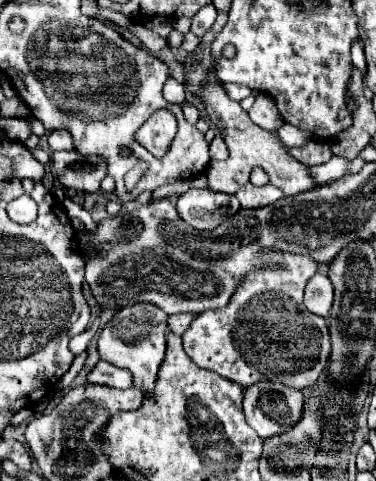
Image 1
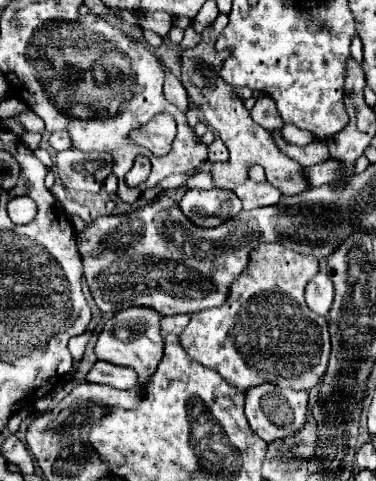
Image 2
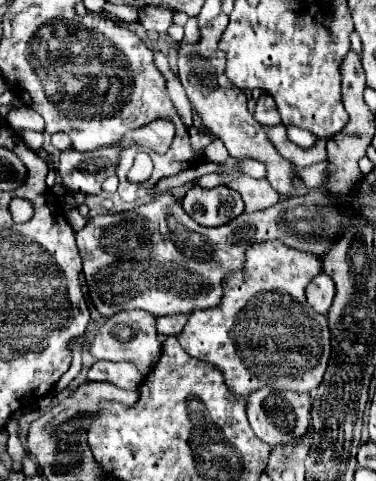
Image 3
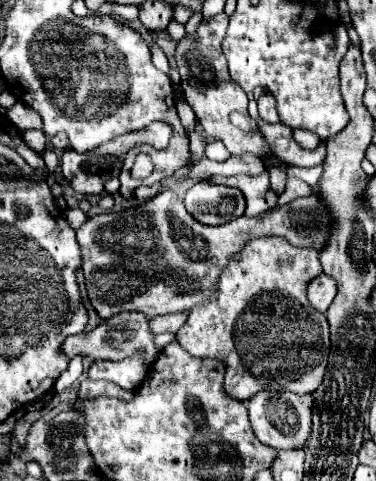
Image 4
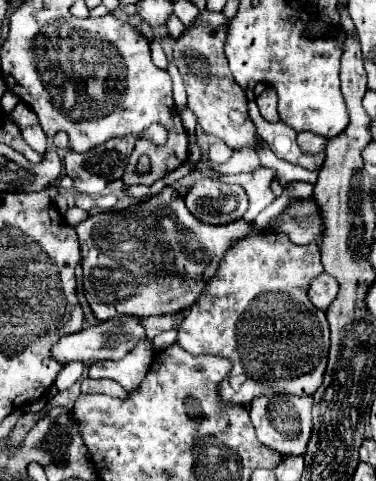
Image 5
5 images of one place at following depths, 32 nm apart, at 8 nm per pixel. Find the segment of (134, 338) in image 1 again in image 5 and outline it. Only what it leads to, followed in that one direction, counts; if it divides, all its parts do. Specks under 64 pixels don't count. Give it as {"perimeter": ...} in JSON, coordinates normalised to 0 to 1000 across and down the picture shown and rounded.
{"perimeter":[[[319,657],[309,665],[287,665],[287,669],[255,674],[245,682],[229,682],[218,690],[165,699],[165,707],[154,707],[138,719],[138,744],[160,748],[160,757],[181,757],[191,748],[213,748],[213,753],[239,753],[239,748],[245,753],[261,753],[261,748],[319,748],[319,744],[330,744],[356,723],[367,703],[388,703],[383,682],[372,678],[372,661]]]}

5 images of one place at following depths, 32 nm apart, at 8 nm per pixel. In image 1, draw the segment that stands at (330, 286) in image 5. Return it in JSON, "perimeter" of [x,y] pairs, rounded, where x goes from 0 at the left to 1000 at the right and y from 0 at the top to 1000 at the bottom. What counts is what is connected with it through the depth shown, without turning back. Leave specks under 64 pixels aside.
{"perimeter":[[[840,565],[819,590],[814,590],[814,611],[809,611],[809,636],[846,657],[872,661],[878,640],[883,640],[883,615],[888,615],[888,599],[883,586],[872,582],[867,565]]]}

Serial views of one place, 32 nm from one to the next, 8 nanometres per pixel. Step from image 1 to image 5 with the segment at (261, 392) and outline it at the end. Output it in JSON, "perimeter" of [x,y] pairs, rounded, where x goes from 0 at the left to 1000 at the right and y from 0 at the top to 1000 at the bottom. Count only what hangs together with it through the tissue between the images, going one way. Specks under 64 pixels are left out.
{"perimeter":[[[691,823],[665,844],[665,873],[686,915],[745,944],[809,944],[830,898],[830,827],[824,823]]]}

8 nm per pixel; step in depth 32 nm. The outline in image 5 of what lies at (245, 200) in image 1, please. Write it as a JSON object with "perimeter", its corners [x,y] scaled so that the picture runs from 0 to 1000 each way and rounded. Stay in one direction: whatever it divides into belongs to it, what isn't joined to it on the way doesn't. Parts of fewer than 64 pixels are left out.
{"perimeter":[[[686,349],[665,362],[628,362],[628,366],[582,366],[577,370],[604,383],[638,383],[665,416],[665,432],[649,445],[654,462],[670,462],[723,416],[718,378],[729,374],[729,349]]]}

